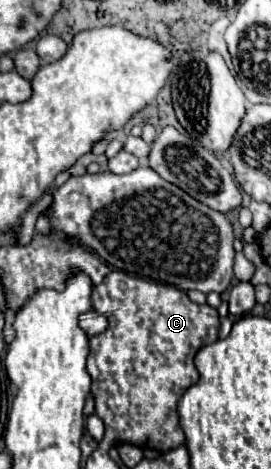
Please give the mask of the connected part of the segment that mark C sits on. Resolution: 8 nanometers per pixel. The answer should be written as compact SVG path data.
M110 271L100 285L92 291L94 311L108 319L104 333L90 339L88 373L92 377L92 397L98 405L98 417L106 419L104 441L110 447L120 443L138 445L140 449L154 449L168 453L186 443L184 431L178 423L176 405L184 391L198 381L198 371L194 367L194 355L202 345L214 343L218 339L218 309L210 305L192 303L186 291L174 285L162 285L154 281L144 281L132 277L124 271Z

